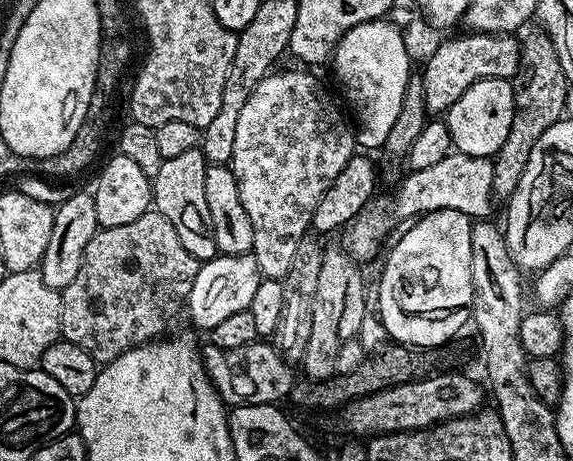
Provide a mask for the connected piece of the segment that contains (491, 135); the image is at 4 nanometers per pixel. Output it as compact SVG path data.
M483 79L470 85L446 112L453 148L461 155L495 156L510 133L510 121L514 121L514 93L506 79Z

